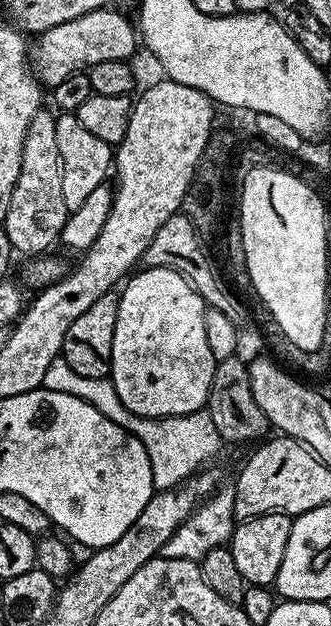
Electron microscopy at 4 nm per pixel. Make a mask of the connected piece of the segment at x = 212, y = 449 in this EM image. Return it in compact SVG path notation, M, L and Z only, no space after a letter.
M60 356L47 368L43 386L51 392L67 392L71 396L79 396L79 400L90 402L92 406L99 408L99 412L103 412L103 416L122 426L128 433L134 434L147 448L147 456L151 460L153 485L158 491L172 490L194 477L204 467L201 465L208 458L215 457L217 449L223 446L223 439L219 436L215 424L211 424L208 412L187 414L180 418L140 418L138 414L131 413L119 400L108 377L79 376L79 372L72 370Z

